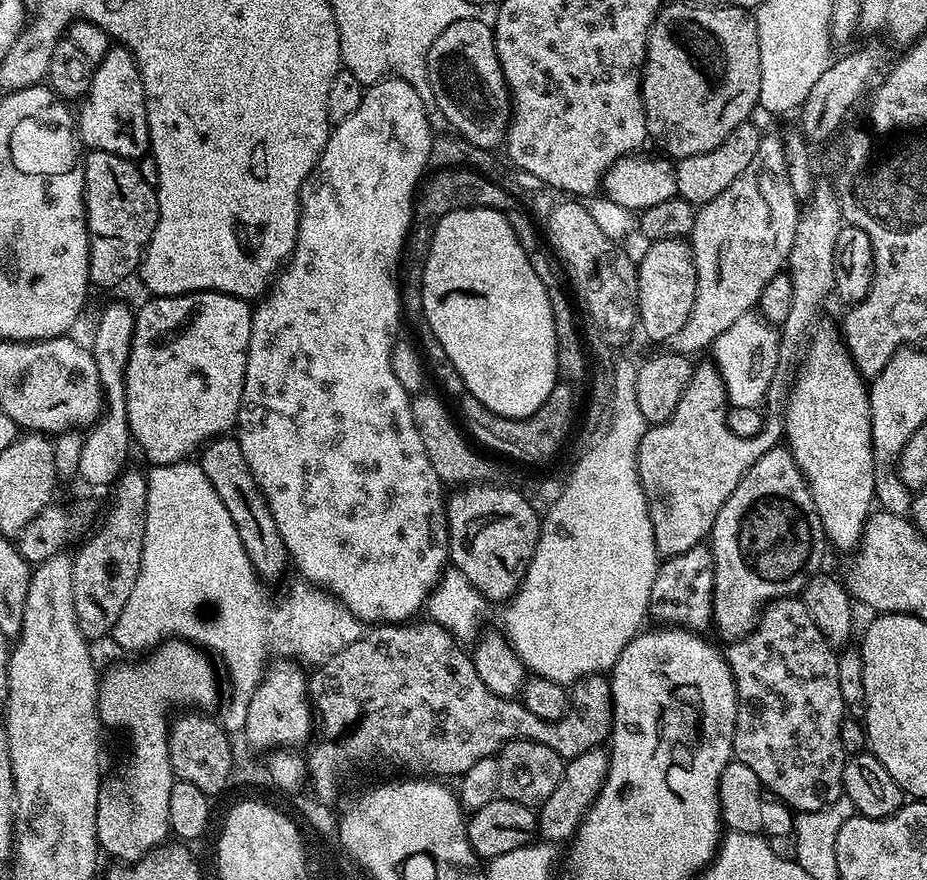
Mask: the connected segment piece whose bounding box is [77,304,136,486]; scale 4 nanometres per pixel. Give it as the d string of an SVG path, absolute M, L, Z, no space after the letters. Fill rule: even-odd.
M108 304L96 320L96 333L92 336L90 347L92 357L98 366L98 378L104 391L104 410L95 424L83 433L82 454L78 461L79 479L88 484L115 485L117 477L129 463L128 447L133 447L132 432L128 429L126 418L126 362L130 358L130 346L134 338L136 313L124 304Z

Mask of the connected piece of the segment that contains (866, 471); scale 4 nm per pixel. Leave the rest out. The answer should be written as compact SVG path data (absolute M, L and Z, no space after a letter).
M821 327L816 335L812 337L811 344L808 345L808 352L804 355L804 362L800 365L800 370L796 374L796 379L792 381L792 392L788 396L788 402L784 405L784 440L786 447L791 452L794 462L800 467L801 474L806 478L810 494L814 498L814 506L818 506L818 518L822 518L824 535L827 543L832 544L840 550L852 549L859 543L861 534L868 521L868 517L874 511L874 501L876 499L876 482L878 479L878 465L872 453L872 427L870 426L870 402L868 401L869 385L865 377L861 376L856 369L856 363L852 360L848 347L844 345L841 333L832 328Z

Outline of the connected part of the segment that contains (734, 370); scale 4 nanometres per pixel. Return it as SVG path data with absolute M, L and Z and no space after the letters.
M750 311L738 322L734 322L736 328L732 329L732 360L717 360L716 369L721 372L726 386L728 403L731 407L750 406L751 408L765 403L770 378L774 378L774 370L778 366L778 346L780 345L780 333L772 324L755 311Z

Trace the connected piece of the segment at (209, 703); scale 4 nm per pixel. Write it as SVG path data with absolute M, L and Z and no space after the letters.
M169 638L156 645L143 657L141 664L136 664L133 668L112 668L108 673L99 677L100 689L98 690L98 714L100 715L101 725L105 729L121 728L128 735L128 744L132 749L128 752L128 757L124 760L124 765L113 774L112 777L105 779L100 785L100 793L98 794L98 814L96 815L96 837L100 843L103 855L106 857L113 856L113 861L116 862L135 862L141 860L143 856L152 851L154 848L159 848L161 844L169 839L170 829L168 827L168 815L170 814L170 786L174 779L172 775L172 767L170 766L170 754L168 753L168 725L170 723L170 715L168 711L171 708L175 710L212 710L216 703L219 705L222 700L222 692L220 696L220 684L216 681L216 668L213 657L209 655L205 649L188 643L187 640L179 638Z

